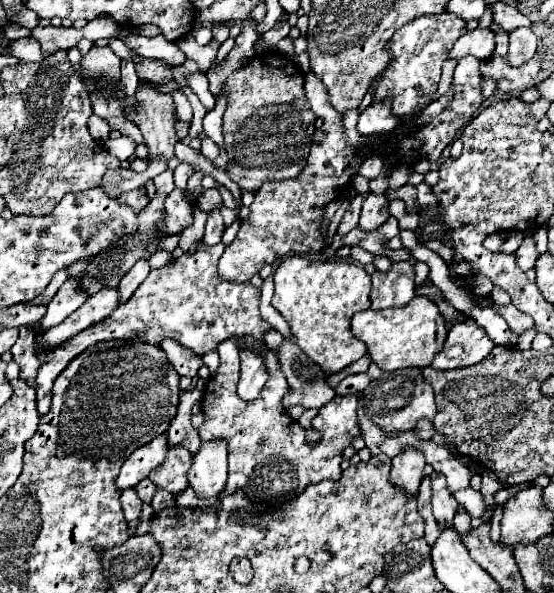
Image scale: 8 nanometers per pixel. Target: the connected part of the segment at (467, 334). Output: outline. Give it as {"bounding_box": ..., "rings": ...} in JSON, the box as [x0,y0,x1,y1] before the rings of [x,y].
{"bounding_box":[431,319,495,369],"rings":[[[469,319],[453,325],[443,351],[435,357],[435,363],[431,363],[431,367],[433,369],[469,367],[483,361],[493,351],[493,347],[495,343],[489,339],[485,329],[479,327],[473,319]]]}

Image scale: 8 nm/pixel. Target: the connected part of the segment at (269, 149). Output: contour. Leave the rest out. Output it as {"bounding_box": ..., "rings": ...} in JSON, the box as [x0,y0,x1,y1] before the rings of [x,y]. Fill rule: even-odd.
{"bounding_box":[223,55,315,191],"rings":[[[255,55],[245,67],[227,77],[223,93],[227,95],[227,109],[223,115],[223,137],[229,153],[227,175],[237,181],[241,191],[257,191],[269,179],[291,179],[301,173],[307,163],[311,137],[315,133],[315,113],[311,111],[305,89],[305,77],[297,65],[287,57],[277,55]]]}

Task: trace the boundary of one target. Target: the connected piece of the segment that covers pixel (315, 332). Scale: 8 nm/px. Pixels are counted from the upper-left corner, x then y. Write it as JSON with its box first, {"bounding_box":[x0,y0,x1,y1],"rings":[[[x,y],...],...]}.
{"bounding_box":[273,255,371,373],"rings":[[[293,255],[285,257],[275,271],[275,297],[273,307],[285,317],[291,333],[297,337],[299,347],[317,363],[323,371],[337,373],[355,363],[367,353],[363,341],[351,333],[351,317],[357,311],[371,307],[371,277],[367,271],[353,263],[309,261]]]}

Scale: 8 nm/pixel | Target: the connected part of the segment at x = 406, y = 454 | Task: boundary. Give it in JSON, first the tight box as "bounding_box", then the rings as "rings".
{"bounding_box":[389,447,425,495],"rings":[[[407,447],[403,453],[393,457],[389,481],[403,489],[407,495],[417,495],[423,479],[423,467],[425,467],[423,453],[415,451],[413,447]]]}

